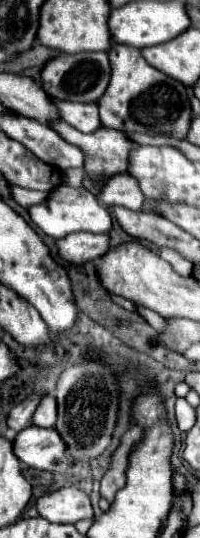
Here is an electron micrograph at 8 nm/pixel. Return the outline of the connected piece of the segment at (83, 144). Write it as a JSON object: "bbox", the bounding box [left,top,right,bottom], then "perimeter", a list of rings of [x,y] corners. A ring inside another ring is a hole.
{"bbox":[49,120,133,184],"perimeter":[[[53,120],[49,126],[65,142],[75,144],[85,154],[83,168],[95,184],[101,184],[105,178],[127,170],[127,156],[133,142],[123,132],[101,126],[95,132],[83,134],[61,120]]]}

